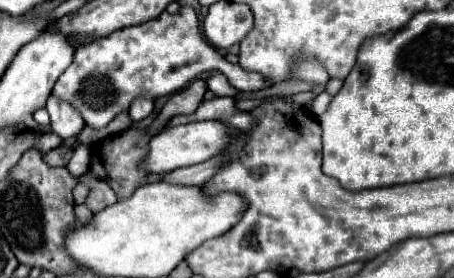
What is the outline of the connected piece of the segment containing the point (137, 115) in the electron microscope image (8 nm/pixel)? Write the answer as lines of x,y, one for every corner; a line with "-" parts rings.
136,97
128,111
132,121
142,121
152,113
152,109
154,109
154,101
150,97

